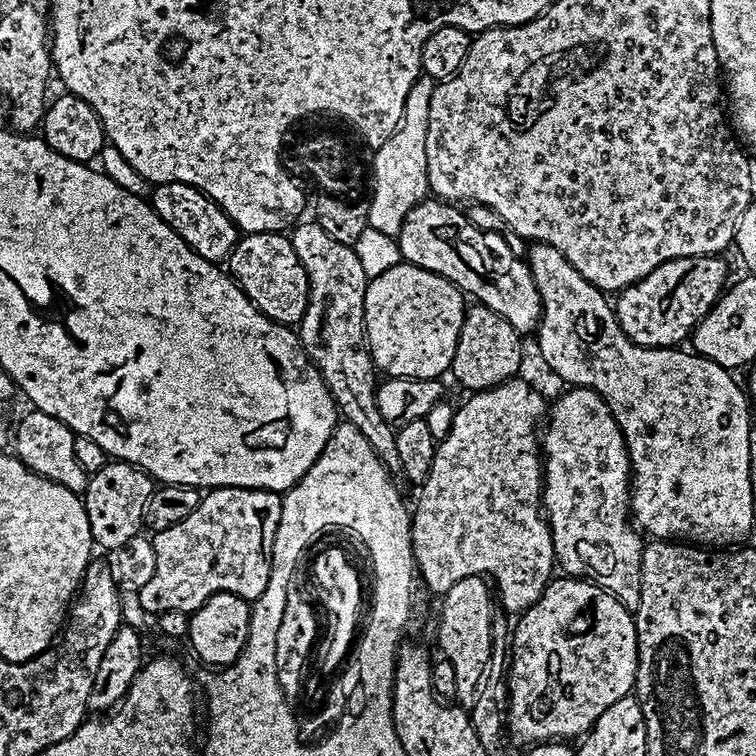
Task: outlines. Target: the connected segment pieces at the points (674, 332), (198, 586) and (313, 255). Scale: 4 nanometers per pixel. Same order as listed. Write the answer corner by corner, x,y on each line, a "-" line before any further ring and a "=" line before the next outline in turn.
719,255
674,258
646,274
638,283
621,288
615,297
614,309
618,323
629,339
650,349
683,345
698,321
725,291
728,268
720,259
=
264,488
211,489
201,499
199,506
182,518
182,522
151,537
157,565
150,582
138,590
138,599
145,613
180,610
191,614
197,612
215,592
229,592
241,596
243,600
255,602
262,590
266,590
266,582
270,582
272,553
268,550
268,544
274,547
278,543
276,531
282,528
280,515
283,505
281,493
268,492
=
308,218
297,223
291,229
290,239
298,261
308,271
308,309
298,325
300,344
316,369
324,375
341,417
370,442
391,475
401,475
396,432
378,411
378,369
372,361
368,338
364,334
364,307
369,282
366,271
362,270
353,245
330,238
330,234
326,234
315,219

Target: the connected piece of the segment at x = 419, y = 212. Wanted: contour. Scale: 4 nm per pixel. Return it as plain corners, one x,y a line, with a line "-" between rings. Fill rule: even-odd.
439,198
415,204
405,215
398,235
401,261
446,278
471,299
473,296
473,301
506,318
516,332
535,333
541,321
541,300
527,263
514,255
500,232
483,232
456,208
455,203

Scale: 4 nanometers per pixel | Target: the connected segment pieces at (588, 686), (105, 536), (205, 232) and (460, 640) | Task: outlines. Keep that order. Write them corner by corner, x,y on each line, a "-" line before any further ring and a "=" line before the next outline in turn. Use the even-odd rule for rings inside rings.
553,578
544,587
539,600
519,613
520,621
514,624
510,632
510,663
506,668
506,688
512,691
512,697
506,700
506,732
512,735
512,740
519,746
531,746
534,744
546,744
549,742
568,742
585,735
595,724
596,719
603,712
610,710
618,698
629,695
636,687
636,667
638,666
638,642
636,641
636,618
635,615
621,602
613,592
607,592
598,584
583,578
=
110,460
102,470
93,473
88,479
87,490
82,494
93,541
112,552
139,535
144,512
155,489
155,481
148,473
124,461
=
182,182
158,184
151,189
150,203
162,222
171,226
202,258
213,262
228,260
238,241
237,226
205,192
=
467,576
462,582
454,582
450,590
443,593
440,604
440,625
436,628
436,640
452,667
452,680
456,683
456,696
461,705
471,705
483,681
484,671
492,653
491,596
488,594
484,576

